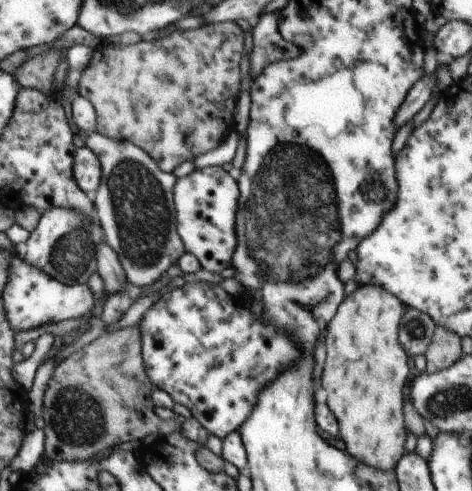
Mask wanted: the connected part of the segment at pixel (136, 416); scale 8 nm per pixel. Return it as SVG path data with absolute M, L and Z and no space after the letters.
M137 325L102 333L81 350L57 364L48 381L43 403L45 451L43 461L88 461L120 442L142 440L148 434L168 434L154 412L152 393L156 386L148 378L141 355L141 332Z

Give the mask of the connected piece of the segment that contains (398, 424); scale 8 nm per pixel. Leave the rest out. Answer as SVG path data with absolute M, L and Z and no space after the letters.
M374 285L360 286L344 298L336 316L328 324L326 336L326 364L322 374L322 386L328 396L328 408L340 424L340 438L346 444L346 452L362 464L388 472L394 471L396 463L403 457L404 442L408 431L404 427L402 414L402 388L408 380L410 368L406 364L406 352L398 342L398 326L405 311L405 305L390 292L372 288Z

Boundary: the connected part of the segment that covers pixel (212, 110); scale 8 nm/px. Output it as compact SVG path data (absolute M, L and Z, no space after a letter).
M224 22L224 24L206 24L196 29L176 29L172 33L153 41L142 41L137 39L131 45L106 45L102 50L95 50L90 64L84 69L80 77L77 90L78 95L88 99L95 108L97 114L97 130L101 135L113 138L117 141L128 141L139 146L144 152L147 152L158 164L159 167L167 173L182 163L193 162L201 155L206 155L208 151L219 147L223 140L235 129L234 108L240 94L240 54L244 50L244 30L234 24L234 22Z

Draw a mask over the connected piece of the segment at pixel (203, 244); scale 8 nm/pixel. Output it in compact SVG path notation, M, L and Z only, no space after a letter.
M204 167L194 169L192 174L177 178L173 188L174 202L177 214L177 231L183 240L185 250L194 253L202 268L210 272L222 272L231 266L231 258L237 247L236 215L239 186L235 174L224 171L222 167Z

